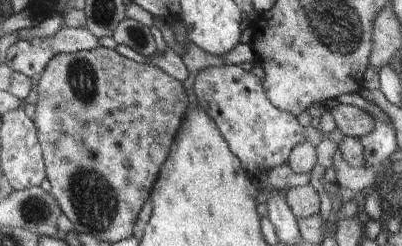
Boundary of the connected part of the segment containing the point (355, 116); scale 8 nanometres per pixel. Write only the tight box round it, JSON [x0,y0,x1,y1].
[327,104,374,138]

